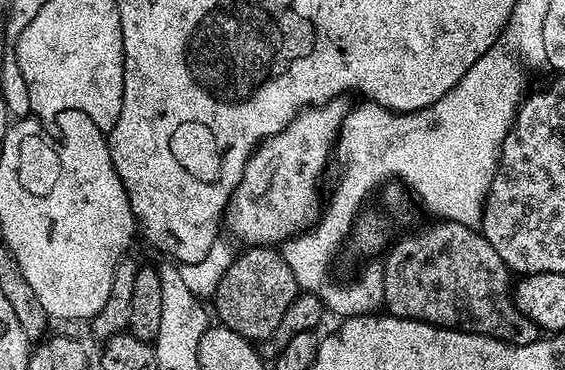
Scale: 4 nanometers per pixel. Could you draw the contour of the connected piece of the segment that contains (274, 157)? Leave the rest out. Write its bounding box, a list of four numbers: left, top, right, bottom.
[224,102,347,245]

